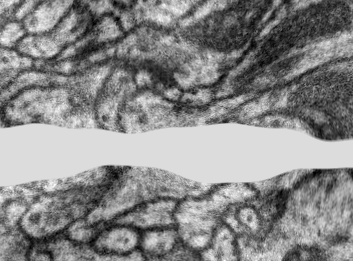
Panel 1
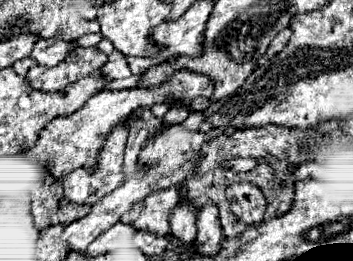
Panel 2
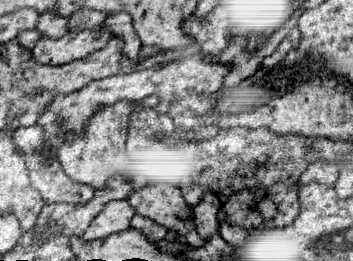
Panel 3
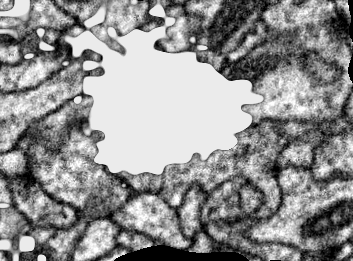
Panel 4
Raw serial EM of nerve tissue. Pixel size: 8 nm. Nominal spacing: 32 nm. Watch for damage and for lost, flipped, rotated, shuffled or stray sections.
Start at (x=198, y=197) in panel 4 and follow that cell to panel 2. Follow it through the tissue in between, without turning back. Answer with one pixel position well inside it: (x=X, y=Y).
(x=210, y=235)

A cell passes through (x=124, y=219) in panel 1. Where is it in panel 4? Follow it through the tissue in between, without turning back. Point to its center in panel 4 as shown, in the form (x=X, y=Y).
(x=146, y=213)

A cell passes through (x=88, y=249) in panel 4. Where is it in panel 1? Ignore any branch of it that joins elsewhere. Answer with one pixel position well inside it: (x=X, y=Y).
(x=118, y=239)

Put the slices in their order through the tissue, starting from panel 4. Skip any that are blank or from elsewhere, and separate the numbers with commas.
4, 3, 2, 1

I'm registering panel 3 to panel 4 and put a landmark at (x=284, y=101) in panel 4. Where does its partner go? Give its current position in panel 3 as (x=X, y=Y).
(x=314, y=119)

